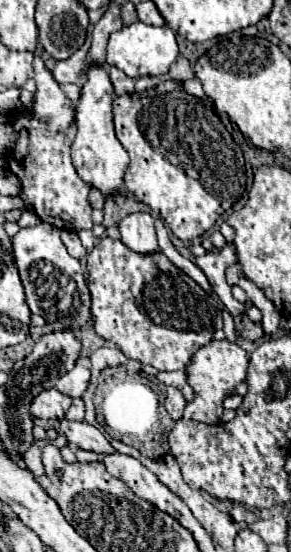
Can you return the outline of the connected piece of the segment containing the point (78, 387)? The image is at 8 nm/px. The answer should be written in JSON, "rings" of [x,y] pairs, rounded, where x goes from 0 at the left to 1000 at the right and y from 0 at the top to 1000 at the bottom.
{"rings":[[[268,659],[268,663],[254,663],[254,670],[227,674],[186,703],[241,721],[275,721],[289,714],[289,707],[302,703],[302,688],[309,688],[309,670]]]}

